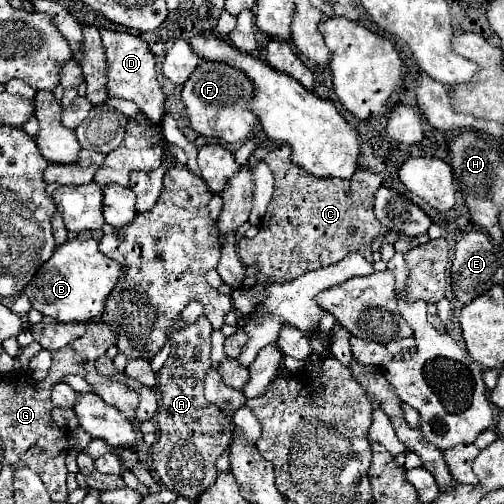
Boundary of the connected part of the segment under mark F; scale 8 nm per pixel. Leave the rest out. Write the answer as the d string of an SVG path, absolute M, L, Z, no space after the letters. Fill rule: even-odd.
M200 61L196 71L182 87L182 101L188 109L192 129L220 143L246 141L252 135L258 123L258 117L248 107L252 95L254 95L254 85L250 83L250 79L240 69L218 61Z

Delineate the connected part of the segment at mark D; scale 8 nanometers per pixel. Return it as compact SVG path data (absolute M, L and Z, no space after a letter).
M100 31L102 43L108 55L108 93L110 97L120 97L134 101L140 111L156 125L162 123L166 115L166 95L156 77L156 57L152 55L148 43L136 35L120 31Z

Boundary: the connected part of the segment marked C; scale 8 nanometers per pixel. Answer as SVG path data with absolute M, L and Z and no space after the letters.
M290 147L280 149L264 157L266 165L274 173L274 197L260 223L260 231L254 239L240 239L238 253L244 265L256 265L256 285L248 291L234 289L234 309L248 315L252 305L264 301L264 285L268 279L292 281L312 269L320 269L342 261L348 253L358 251L366 259L372 259L372 241L384 233L384 227L374 217L374 193L382 185L382 179L372 171L356 169L352 179L314 177L290 161Z

